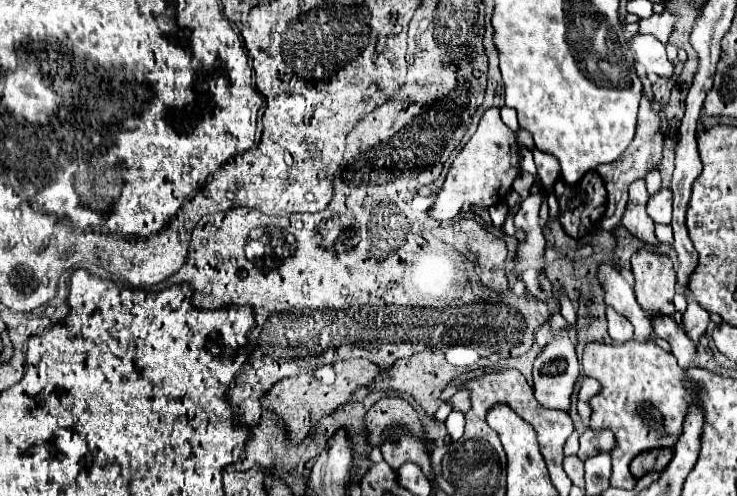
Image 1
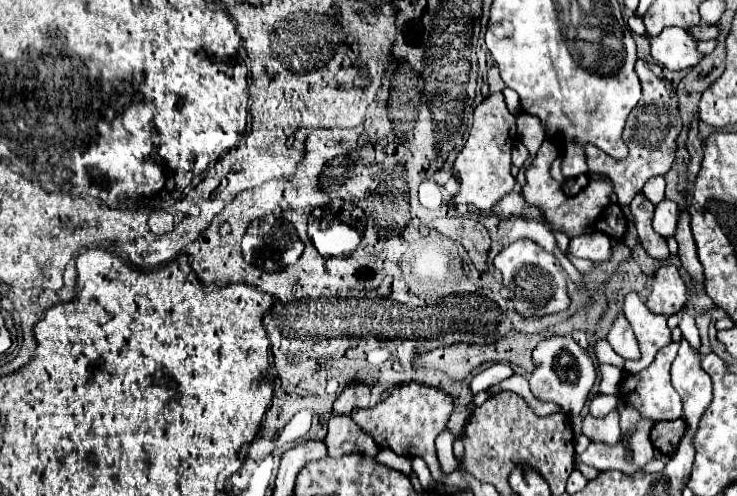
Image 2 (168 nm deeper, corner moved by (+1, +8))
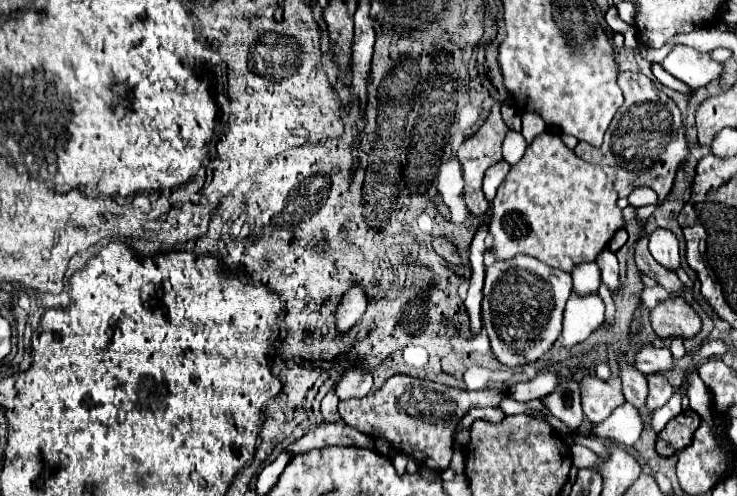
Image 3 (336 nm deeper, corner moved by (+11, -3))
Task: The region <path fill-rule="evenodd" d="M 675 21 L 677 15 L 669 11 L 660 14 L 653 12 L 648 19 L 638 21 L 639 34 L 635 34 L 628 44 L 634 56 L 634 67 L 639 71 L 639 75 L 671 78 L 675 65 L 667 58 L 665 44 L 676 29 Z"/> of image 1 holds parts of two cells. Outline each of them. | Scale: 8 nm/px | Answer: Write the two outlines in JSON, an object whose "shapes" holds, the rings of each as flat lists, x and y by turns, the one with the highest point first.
{"shapes":[[[663,11,663,13,657,14,653,12,648,19,641,19,638,21,640,25,639,34,650,34,657,37,661,43,668,43,671,33,676,29,675,25,677,21,677,15,673,15,669,11]],[[635,34,628,42,634,56,634,67,639,75,669,77,675,65,667,58,666,45,650,34]]]}

